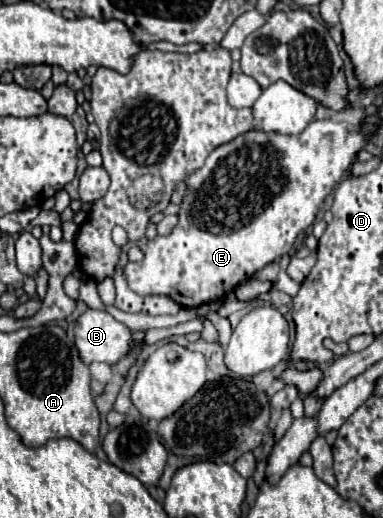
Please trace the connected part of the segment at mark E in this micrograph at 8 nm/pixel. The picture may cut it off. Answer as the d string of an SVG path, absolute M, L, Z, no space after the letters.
M314 120L298 136L248 130L218 146L204 166L186 178L188 190L178 214L178 226L168 236L148 240L142 248L144 260L128 262L124 274L130 290L140 296L166 294L182 308L198 308L212 300L222 300L230 290L248 280L250 274L282 258L292 248L298 234L312 226L320 204L342 180L364 144L366 138L362 138L360 126Z

